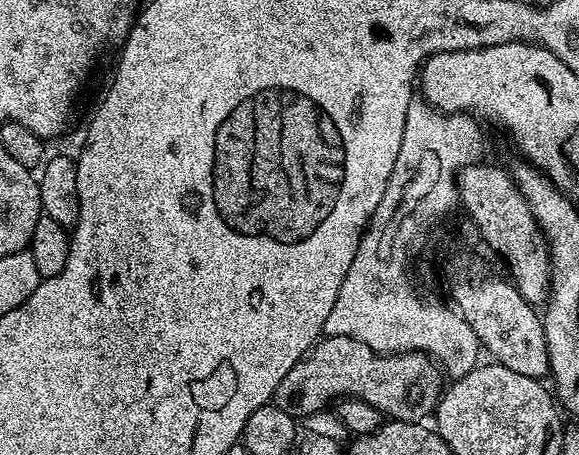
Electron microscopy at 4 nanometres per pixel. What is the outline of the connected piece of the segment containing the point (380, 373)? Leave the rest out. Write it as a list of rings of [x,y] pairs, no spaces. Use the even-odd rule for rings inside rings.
[[[322,336],[317,344],[301,358],[287,375],[279,383],[275,394],[275,404],[283,411],[292,414],[308,415],[320,413],[330,408],[329,400],[342,398],[357,398],[377,408],[386,418],[395,421],[426,420],[425,416],[436,410],[437,402],[443,392],[441,385],[441,373],[436,369],[434,358],[421,351],[412,353],[376,353],[367,343],[356,341],[350,337],[326,337]]]

